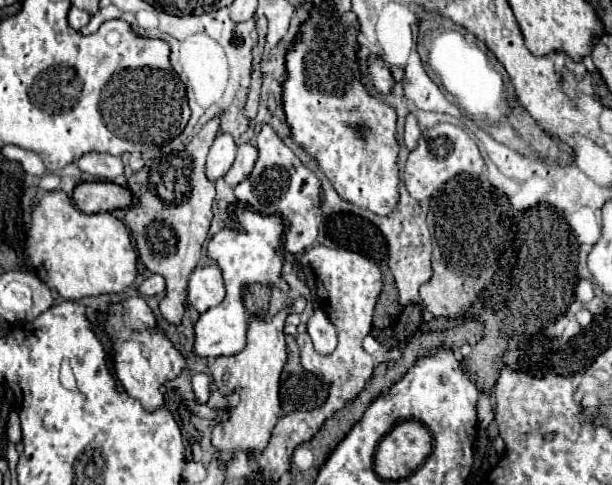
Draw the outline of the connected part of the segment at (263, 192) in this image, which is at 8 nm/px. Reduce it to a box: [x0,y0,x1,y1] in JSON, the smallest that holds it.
[235,124,321,254]

